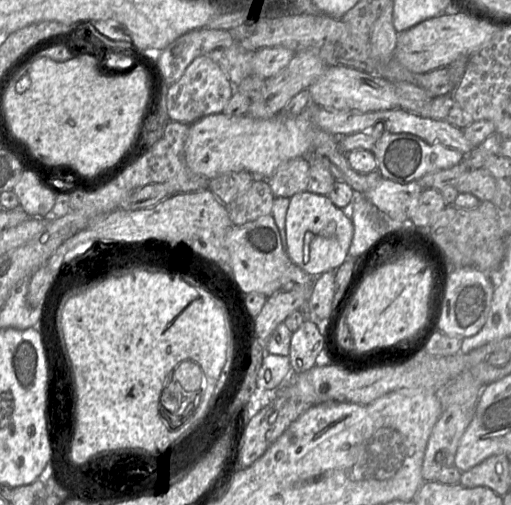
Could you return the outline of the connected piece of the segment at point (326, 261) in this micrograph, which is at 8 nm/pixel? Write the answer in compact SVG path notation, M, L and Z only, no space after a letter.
M304 191L290 198L286 213L287 255L311 277L336 271L347 259L353 237L349 210L336 207L327 195Z

